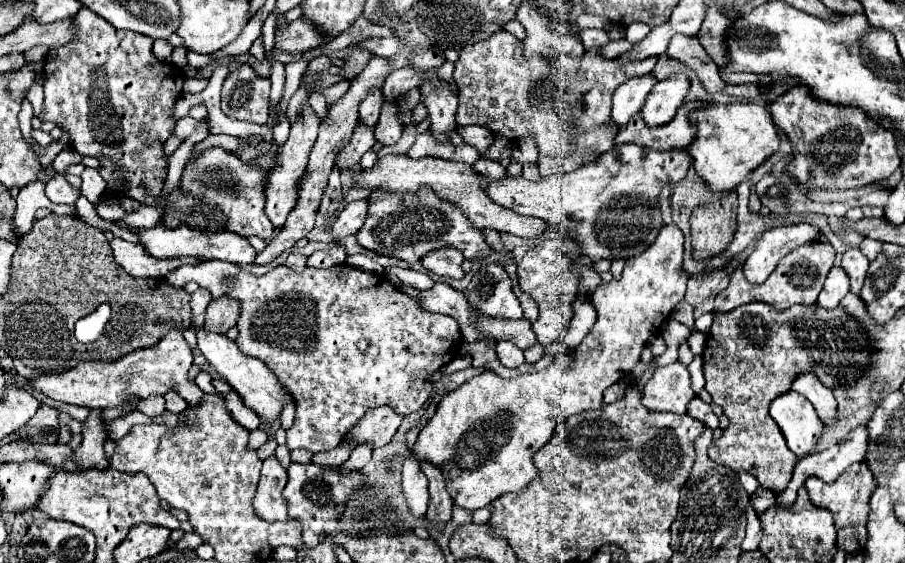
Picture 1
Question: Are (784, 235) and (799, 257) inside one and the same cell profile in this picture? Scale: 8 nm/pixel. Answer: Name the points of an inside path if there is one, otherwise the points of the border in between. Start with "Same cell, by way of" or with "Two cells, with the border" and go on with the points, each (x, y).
Two cells, with the border (750, 282), (755, 285), (766, 283), (768, 276), (772, 274), (784, 256), (787, 256), (794, 248), (806, 244), (806, 242), (818, 241)

